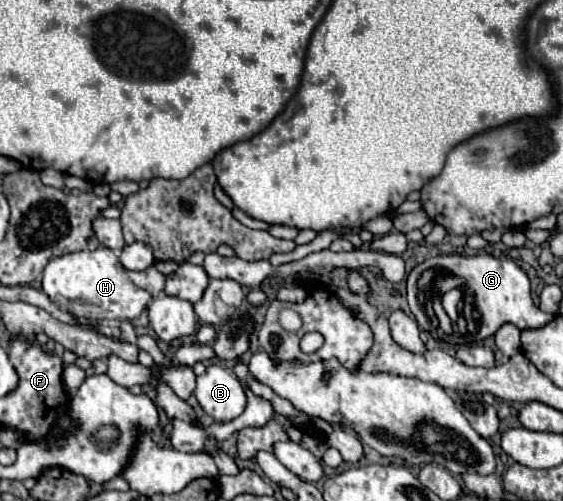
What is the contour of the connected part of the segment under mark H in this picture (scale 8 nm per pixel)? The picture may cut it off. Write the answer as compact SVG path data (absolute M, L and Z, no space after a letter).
M99 246L93 252L73 252L61 258L53 258L43 270L43 292L61 310L67 310L79 320L101 322L107 318L133 320L165 288L165 276L155 266L143 272L125 270L117 254L107 246Z

